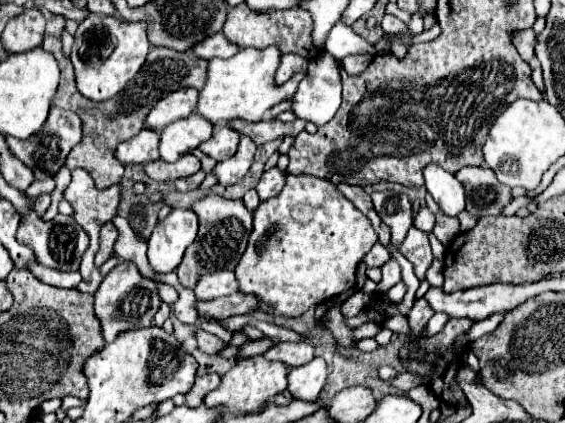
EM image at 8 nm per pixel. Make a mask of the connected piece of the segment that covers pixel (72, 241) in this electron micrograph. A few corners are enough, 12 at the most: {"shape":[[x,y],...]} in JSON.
{"shape":[[34,199],[20,217],[18,241],[44,267],[76,271],[88,233],[68,221],[66,237],[44,221]]}

